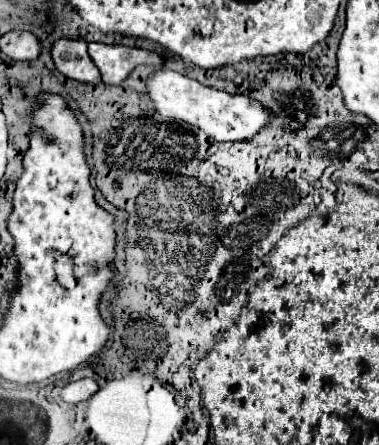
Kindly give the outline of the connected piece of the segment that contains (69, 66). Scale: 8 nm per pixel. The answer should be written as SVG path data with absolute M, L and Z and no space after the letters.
M58 39L52 43L50 49L52 61L56 69L78 83L90 83L96 85L100 83L100 75L96 65L90 61L88 51L86 51L86 41L70 41L70 39Z

